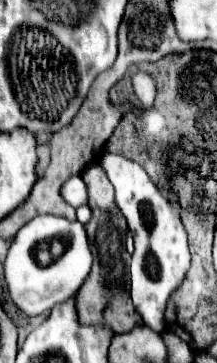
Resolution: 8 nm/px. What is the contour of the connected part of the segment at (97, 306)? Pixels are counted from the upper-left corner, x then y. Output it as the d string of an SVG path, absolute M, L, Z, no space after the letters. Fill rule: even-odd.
M88 167L82 177L90 193L88 205L92 209L92 219L84 227L90 239L94 265L76 297L80 323L108 325L114 333L128 333L136 325L142 325L142 317L136 313L130 299L130 255L126 251L126 219L118 211L118 205L114 203L114 187L100 171L100 167Z

